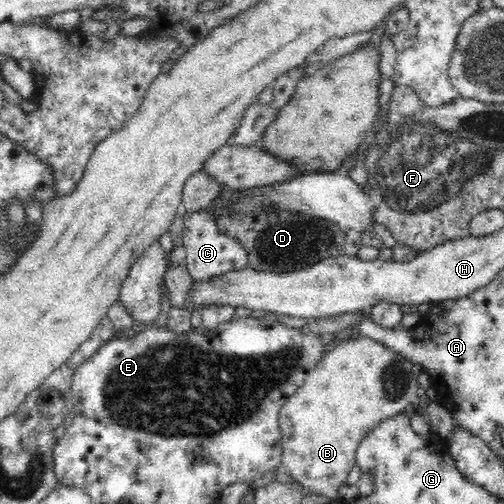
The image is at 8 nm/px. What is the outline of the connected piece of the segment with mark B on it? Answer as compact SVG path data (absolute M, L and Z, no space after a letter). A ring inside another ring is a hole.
M357 334L342 340L331 351L316 370L306 375L305 383L286 401L279 412L280 444L282 445L281 466L298 480L309 494L338 498L338 488L347 482L348 475L356 462L356 451L363 438L387 418L398 413L408 413L416 403L419 383L413 373L414 365L401 354L388 349L373 338Z

